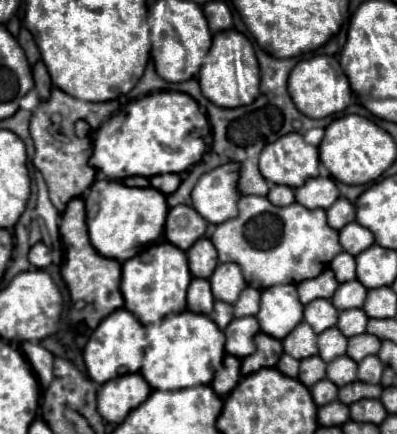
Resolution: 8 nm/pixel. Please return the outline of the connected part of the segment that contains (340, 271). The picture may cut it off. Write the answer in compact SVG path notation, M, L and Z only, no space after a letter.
M350 253L336 255L330 263L330 269L334 271L338 283L346 283L346 281L352 281L356 277L356 261Z

